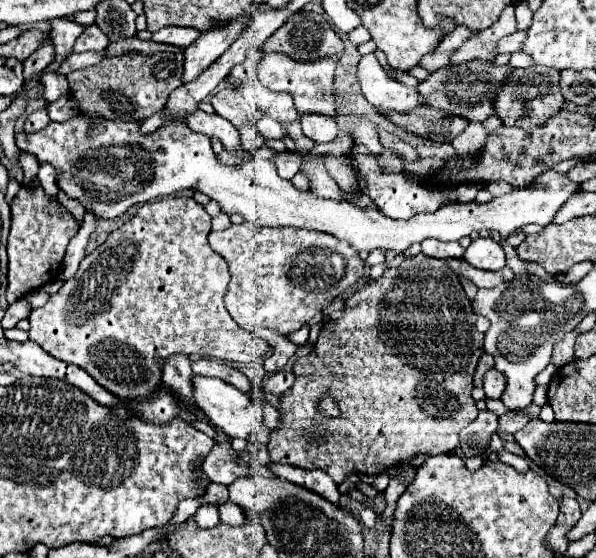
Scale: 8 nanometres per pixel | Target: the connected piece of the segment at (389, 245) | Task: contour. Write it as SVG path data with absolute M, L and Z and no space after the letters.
M82 114L70 118L68 122L56 124L50 122L44 130L40 132L20 132L16 136L16 144L20 150L30 152L38 158L38 162L50 162L56 170L62 170L62 174L56 176L56 182L62 190L66 190L66 194L70 198L78 198L82 202L84 208L90 208L96 216L100 218L118 218L122 212L126 212L130 206L134 204L146 204L152 198L160 198L160 196L170 196L176 194L180 190L192 188L192 190L200 190L204 192L208 198L218 200L218 204L222 206L222 210L234 214L242 214L248 222L260 224L260 226L276 226L276 228L306 228L306 230L320 230L320 232L328 232L340 240L346 240L352 248L360 250L376 250L376 248L384 248L384 250L392 250L392 252L404 252L410 244L414 242L422 242L426 238L438 238L438 240L460 240L462 236L468 236L472 230L484 232L484 230L496 230L502 236L510 236L512 232L516 232L518 228L534 222L534 224L550 224L556 216L556 212L566 204L566 200L570 196L574 196L580 190L578 182L572 182L568 178L568 174L564 172L556 172L552 168L544 170L540 176L536 176L530 184L514 188L508 194L502 194L498 198L494 198L488 204L446 204L440 210L432 212L432 214L416 214L410 220L394 220L394 218L386 218L382 212L378 210L362 210L356 208L352 202L348 200L330 200L330 198L320 198L316 194L308 192L300 192L294 188L294 184L290 180L282 180L276 174L276 168L270 160L262 160L262 158L254 158L248 164L242 166L224 166L216 160L216 154L212 152L210 146L210 138L198 132L192 132L186 124L166 124L160 130L142 136L138 132L140 122L122 122L122 120L102 120L102 118L86 118Z

